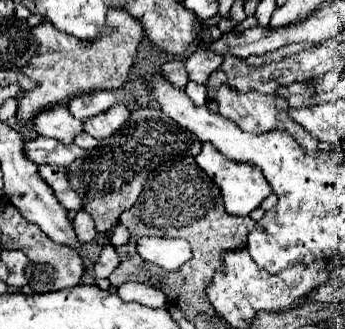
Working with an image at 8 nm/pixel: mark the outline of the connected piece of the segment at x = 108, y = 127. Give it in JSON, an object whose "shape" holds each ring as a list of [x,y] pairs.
{"shape":[[[116,102],[110,110],[106,110],[106,114],[98,114],[98,116],[86,120],[84,132],[88,132],[94,138],[104,140],[104,138],[112,136],[128,120],[128,116],[130,116],[128,108],[122,102]]]}

